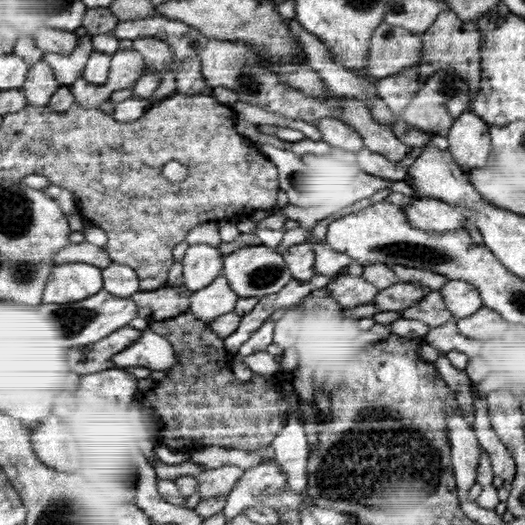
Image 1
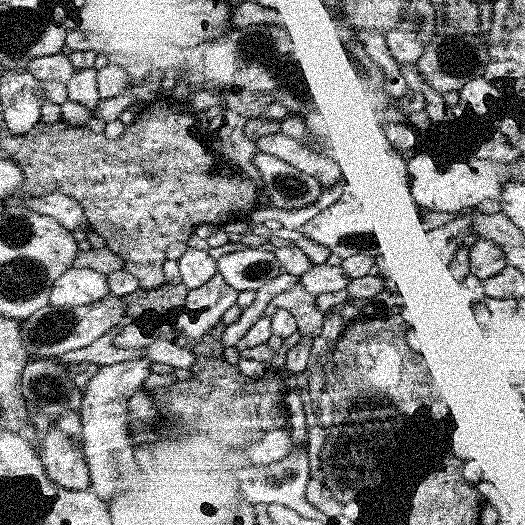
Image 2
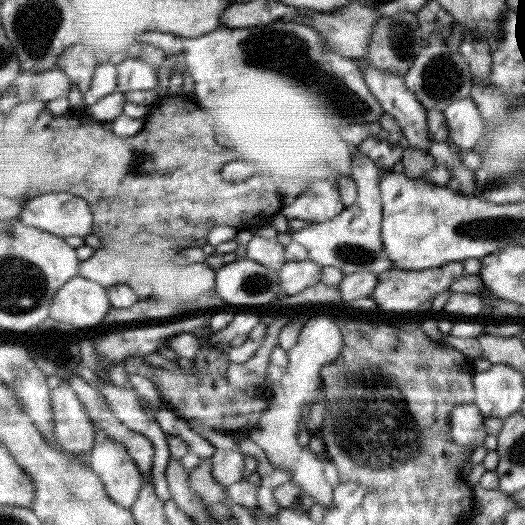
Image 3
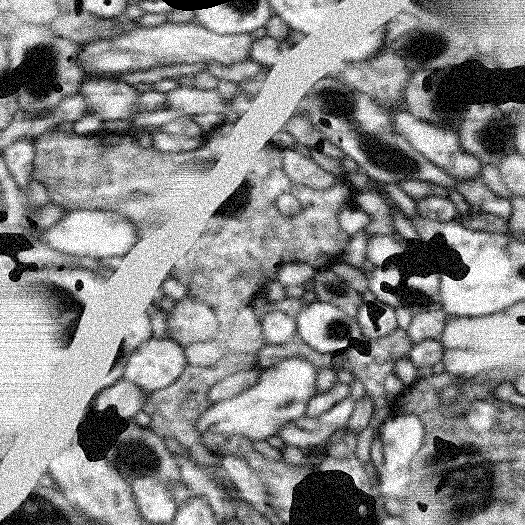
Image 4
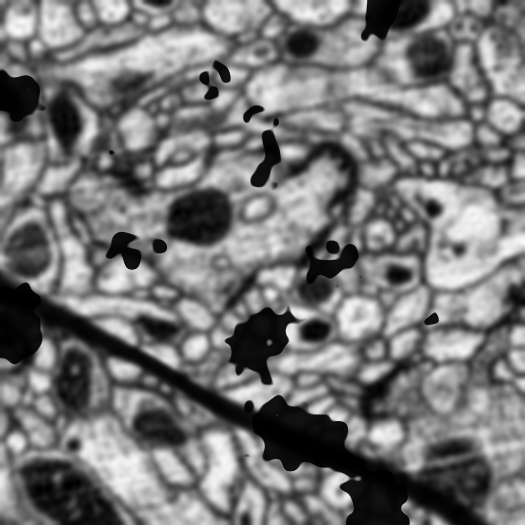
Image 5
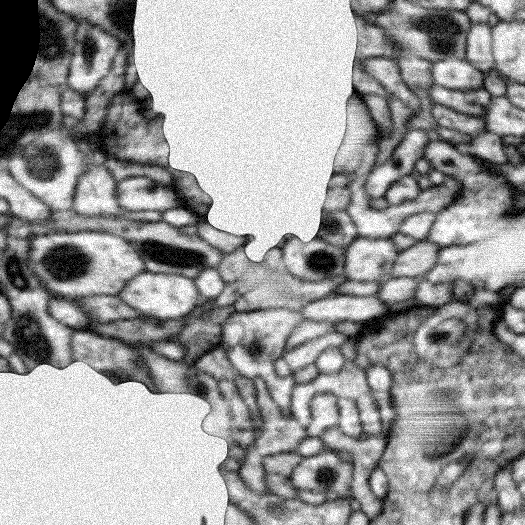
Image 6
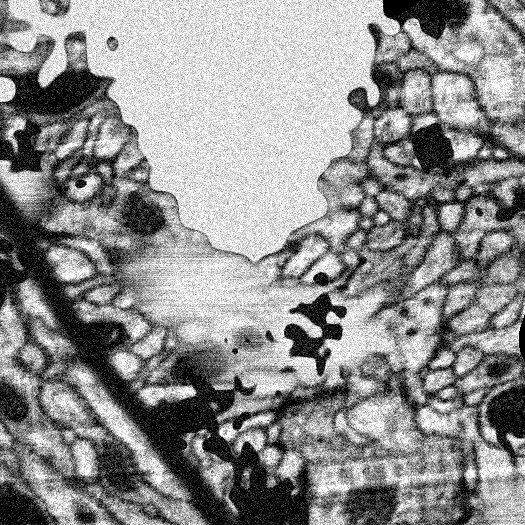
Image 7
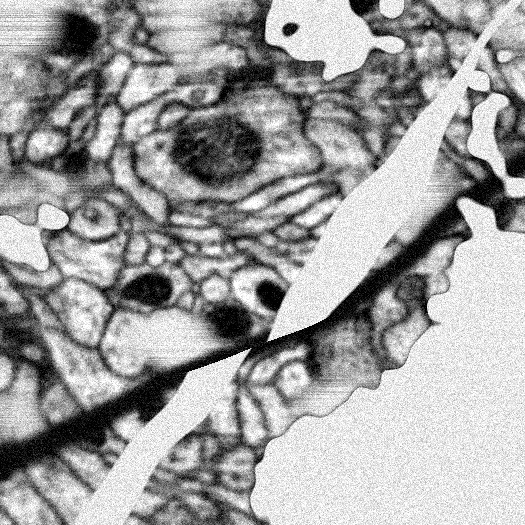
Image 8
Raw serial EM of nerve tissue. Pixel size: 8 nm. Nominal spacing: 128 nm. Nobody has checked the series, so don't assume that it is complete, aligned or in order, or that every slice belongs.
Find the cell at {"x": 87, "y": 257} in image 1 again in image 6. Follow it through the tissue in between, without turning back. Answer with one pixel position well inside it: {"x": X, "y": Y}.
{"x": 226, "y": 239}

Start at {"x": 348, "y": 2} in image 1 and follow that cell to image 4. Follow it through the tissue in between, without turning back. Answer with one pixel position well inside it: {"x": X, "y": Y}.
{"x": 313, "y": 6}

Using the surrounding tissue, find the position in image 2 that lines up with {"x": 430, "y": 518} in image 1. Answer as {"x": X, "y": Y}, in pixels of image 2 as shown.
{"x": 433, "y": 500}

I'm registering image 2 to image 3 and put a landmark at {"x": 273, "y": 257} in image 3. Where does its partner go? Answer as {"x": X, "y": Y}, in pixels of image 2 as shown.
{"x": 268, "y": 247}

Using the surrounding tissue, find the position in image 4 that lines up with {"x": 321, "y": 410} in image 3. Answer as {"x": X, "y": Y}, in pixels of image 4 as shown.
{"x": 401, "y": 494}

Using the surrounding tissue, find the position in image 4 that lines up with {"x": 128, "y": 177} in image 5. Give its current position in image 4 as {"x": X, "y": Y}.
{"x": 117, "y": 139}

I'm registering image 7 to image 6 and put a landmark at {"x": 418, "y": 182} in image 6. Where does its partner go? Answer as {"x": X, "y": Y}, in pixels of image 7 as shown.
{"x": 335, "y": 255}

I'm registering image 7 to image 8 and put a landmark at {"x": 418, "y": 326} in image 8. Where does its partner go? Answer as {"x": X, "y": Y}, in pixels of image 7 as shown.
{"x": 387, "y": 402}

